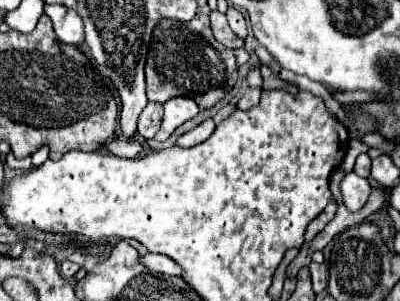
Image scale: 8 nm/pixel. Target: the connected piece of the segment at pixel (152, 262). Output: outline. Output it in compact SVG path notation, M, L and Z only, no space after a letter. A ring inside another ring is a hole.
M156 253L140 255L140 263L142 263L148 271L154 271L154 273L166 273L166 275L180 275L180 273L182 273L182 269L180 269L170 257L156 255Z

